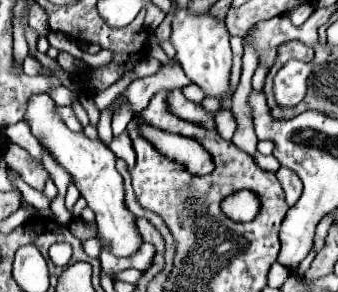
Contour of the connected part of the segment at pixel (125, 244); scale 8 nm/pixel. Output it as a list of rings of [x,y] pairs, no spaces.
[[[59,118],[59,140],[41,140],[41,144],[55,156],[55,160],[69,170],[75,186],[81,196],[87,200],[87,206],[95,212],[97,232],[109,244],[109,252],[117,258],[133,256],[143,240],[135,226],[135,216],[125,206],[125,188],[123,178],[115,168],[115,154],[99,140],[89,140],[83,132],[71,132]]]

